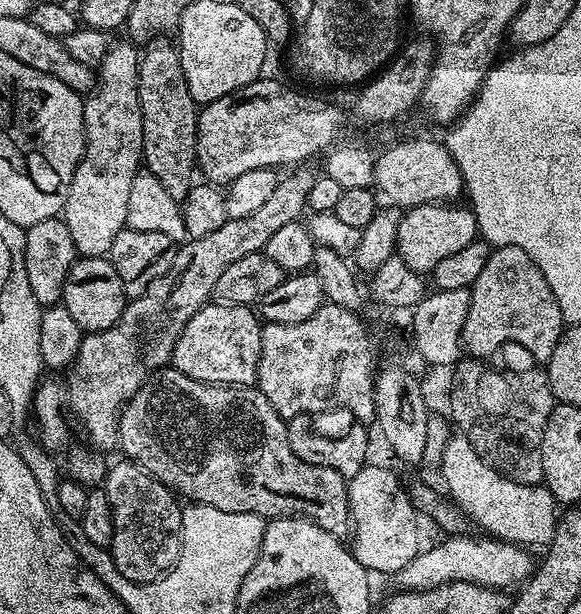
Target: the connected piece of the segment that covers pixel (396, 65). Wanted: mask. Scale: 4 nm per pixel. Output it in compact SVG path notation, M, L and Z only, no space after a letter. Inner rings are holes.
M420 37L402 46L397 54L360 88L357 95L357 115L365 123L391 123L418 106L423 89L429 80L435 58L432 38Z

